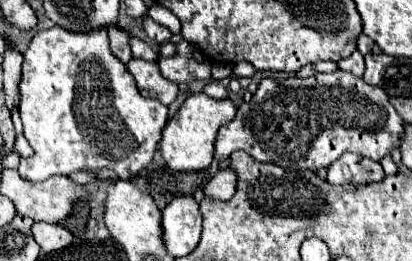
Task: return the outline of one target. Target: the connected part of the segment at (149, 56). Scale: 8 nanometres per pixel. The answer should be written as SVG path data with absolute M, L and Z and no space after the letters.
M129 34L129 36L131 36L129 46L131 46L133 58L141 58L141 60L147 60L147 62L155 62L155 50L147 42L139 40L137 36L133 36L133 34Z

